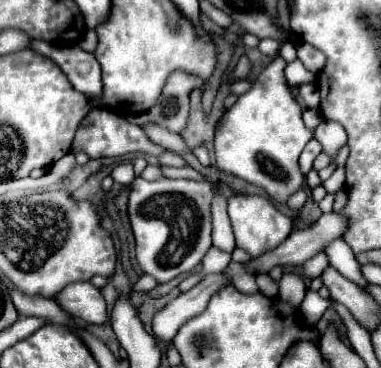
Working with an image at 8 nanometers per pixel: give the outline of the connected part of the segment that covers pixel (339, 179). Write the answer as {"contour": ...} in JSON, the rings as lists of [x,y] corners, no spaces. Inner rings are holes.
{"contour":[[[337,168],[335,172],[333,172],[333,176],[323,184],[325,188],[327,188],[327,192],[337,192],[341,186],[343,186],[343,170],[341,168]]]}

